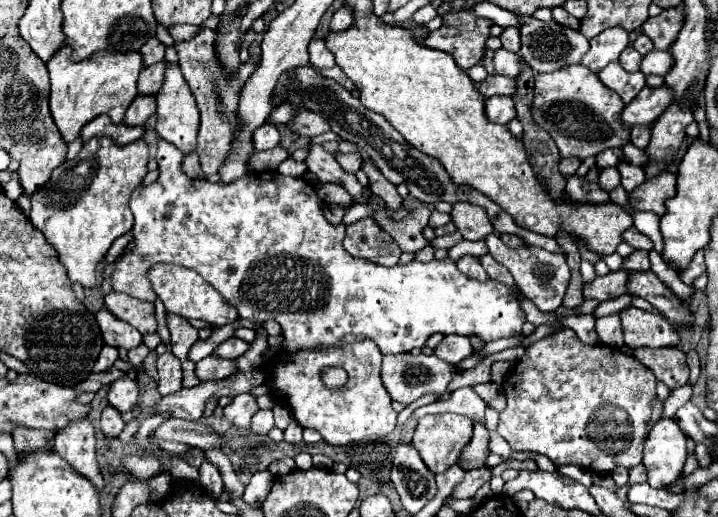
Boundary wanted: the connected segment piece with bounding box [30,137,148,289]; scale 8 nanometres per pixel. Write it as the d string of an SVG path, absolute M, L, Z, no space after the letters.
M106 137L100 141L88 141L82 151L72 159L56 167L48 179L48 183L38 189L30 197L30 221L36 229L40 229L46 241L56 249L58 261L64 265L72 283L80 283L86 289L96 287L96 265L106 257L110 245L116 237L128 233L132 229L132 211L128 207L132 191L142 183L148 169L148 145L138 139L128 145L112 145Z

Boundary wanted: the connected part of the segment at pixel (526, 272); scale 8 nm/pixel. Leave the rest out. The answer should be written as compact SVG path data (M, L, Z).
M490 233L488 237L484 237L484 243L488 245L490 255L512 273L514 283L518 285L522 295L526 299L534 301L534 305L540 311L548 313L562 305L562 297L564 297L568 281L570 281L570 271L568 271L568 265L566 265L566 259L562 253L552 253L552 251L540 249L540 247L530 247L530 245L524 245L520 249L508 249L496 233Z

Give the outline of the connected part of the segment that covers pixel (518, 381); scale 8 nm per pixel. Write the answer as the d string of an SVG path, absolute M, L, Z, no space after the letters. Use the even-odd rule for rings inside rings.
M560 329L554 335L548 335L540 341L536 341L536 343L532 343L526 349L526 355L516 363L514 371L506 377L502 389L506 393L508 405L506 405L506 411L500 415L498 433L508 441L508 445L514 451L542 453L542 455L550 457L554 461L554 465L578 465L578 467L584 467L584 469L594 471L594 473L612 473L616 467L632 469L632 467L642 463L642 449L644 449L644 441L646 441L646 429L648 429L648 423L650 423L650 417L652 417L652 401L656 397L656 377L646 365L636 361L636 357L626 355L620 349L608 347L608 345L586 345L578 339L578 335L572 329Z

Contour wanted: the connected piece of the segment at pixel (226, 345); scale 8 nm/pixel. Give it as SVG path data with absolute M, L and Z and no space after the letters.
M230 337L230 339L226 339L224 343L220 343L220 345L214 349L212 355L222 357L222 359L236 359L236 357L240 357L248 347L250 347L250 345L248 345L246 341L238 339L238 337Z

